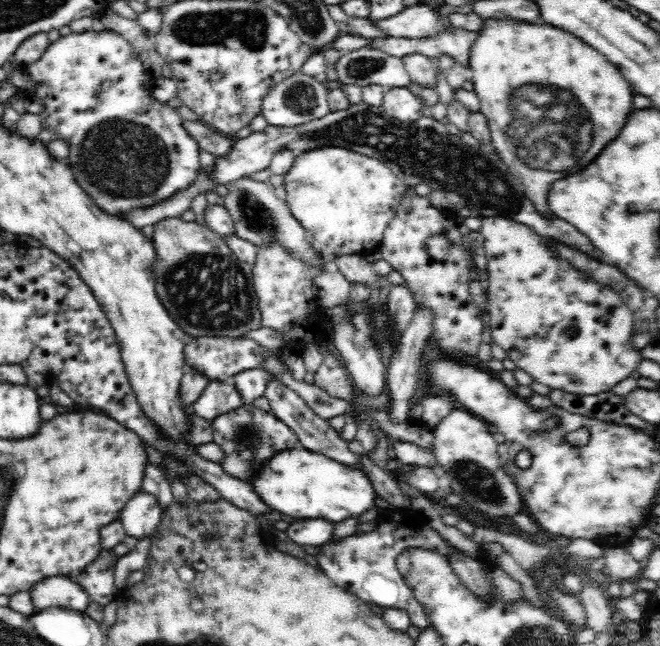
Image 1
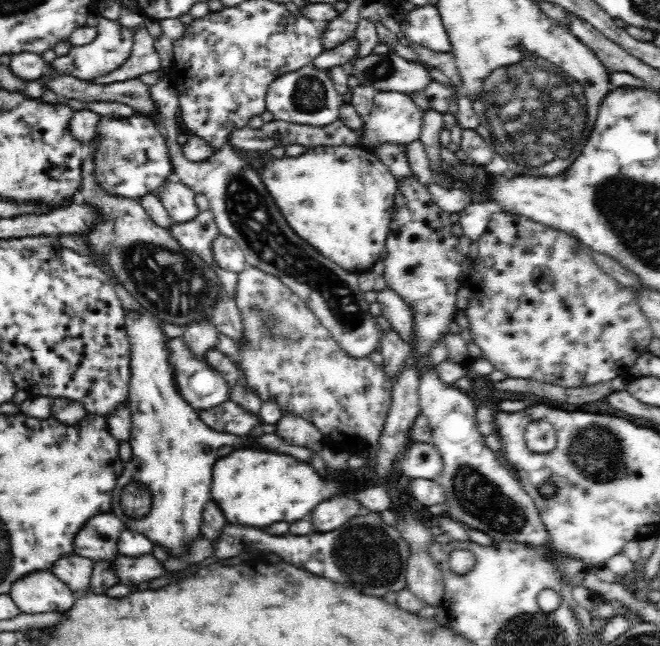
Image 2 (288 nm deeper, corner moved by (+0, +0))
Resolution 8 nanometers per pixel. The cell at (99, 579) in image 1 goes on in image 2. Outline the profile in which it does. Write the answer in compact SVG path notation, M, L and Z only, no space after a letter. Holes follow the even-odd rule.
M68 554L64 558L58 558L50 572L60 578L62 582L68 584L68 588L72 592L76 592L78 596L86 594L88 592L88 582L92 580L92 572L94 572L94 562L88 560L88 558L82 558L82 556L74 556L74 554Z

